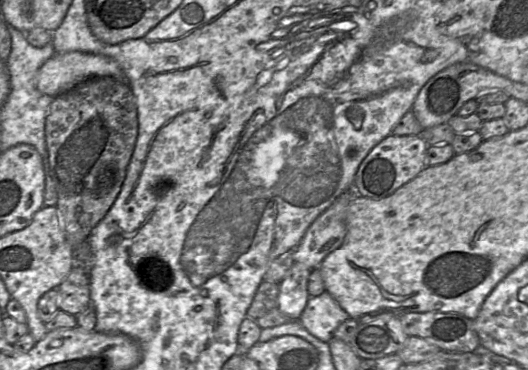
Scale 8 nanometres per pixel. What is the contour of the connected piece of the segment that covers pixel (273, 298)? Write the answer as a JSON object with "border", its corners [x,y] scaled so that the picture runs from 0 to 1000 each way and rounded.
{"border":[[[498,757],[491,768],[487,786],[481,797],[481,805],[477,811],[477,819],[473,822],[466,843],[466,859],[475,862],[496,889],[528,881],[549,868],[563,868],[551,865],[549,857],[545,857],[544,851],[536,849],[530,841],[527,827],[527,795],[528,795],[527,765],[515,765]]]}

